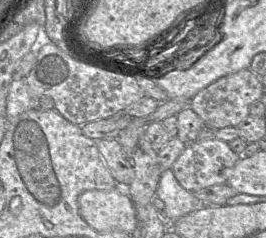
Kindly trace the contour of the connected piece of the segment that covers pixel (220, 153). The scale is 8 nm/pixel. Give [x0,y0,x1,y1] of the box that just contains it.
[171,138,241,192]

